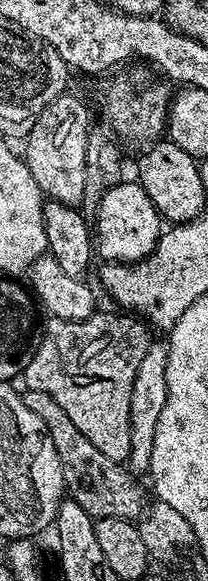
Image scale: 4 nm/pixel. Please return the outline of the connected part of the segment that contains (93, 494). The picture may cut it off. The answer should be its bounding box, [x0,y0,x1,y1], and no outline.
[22,390,145,520]

